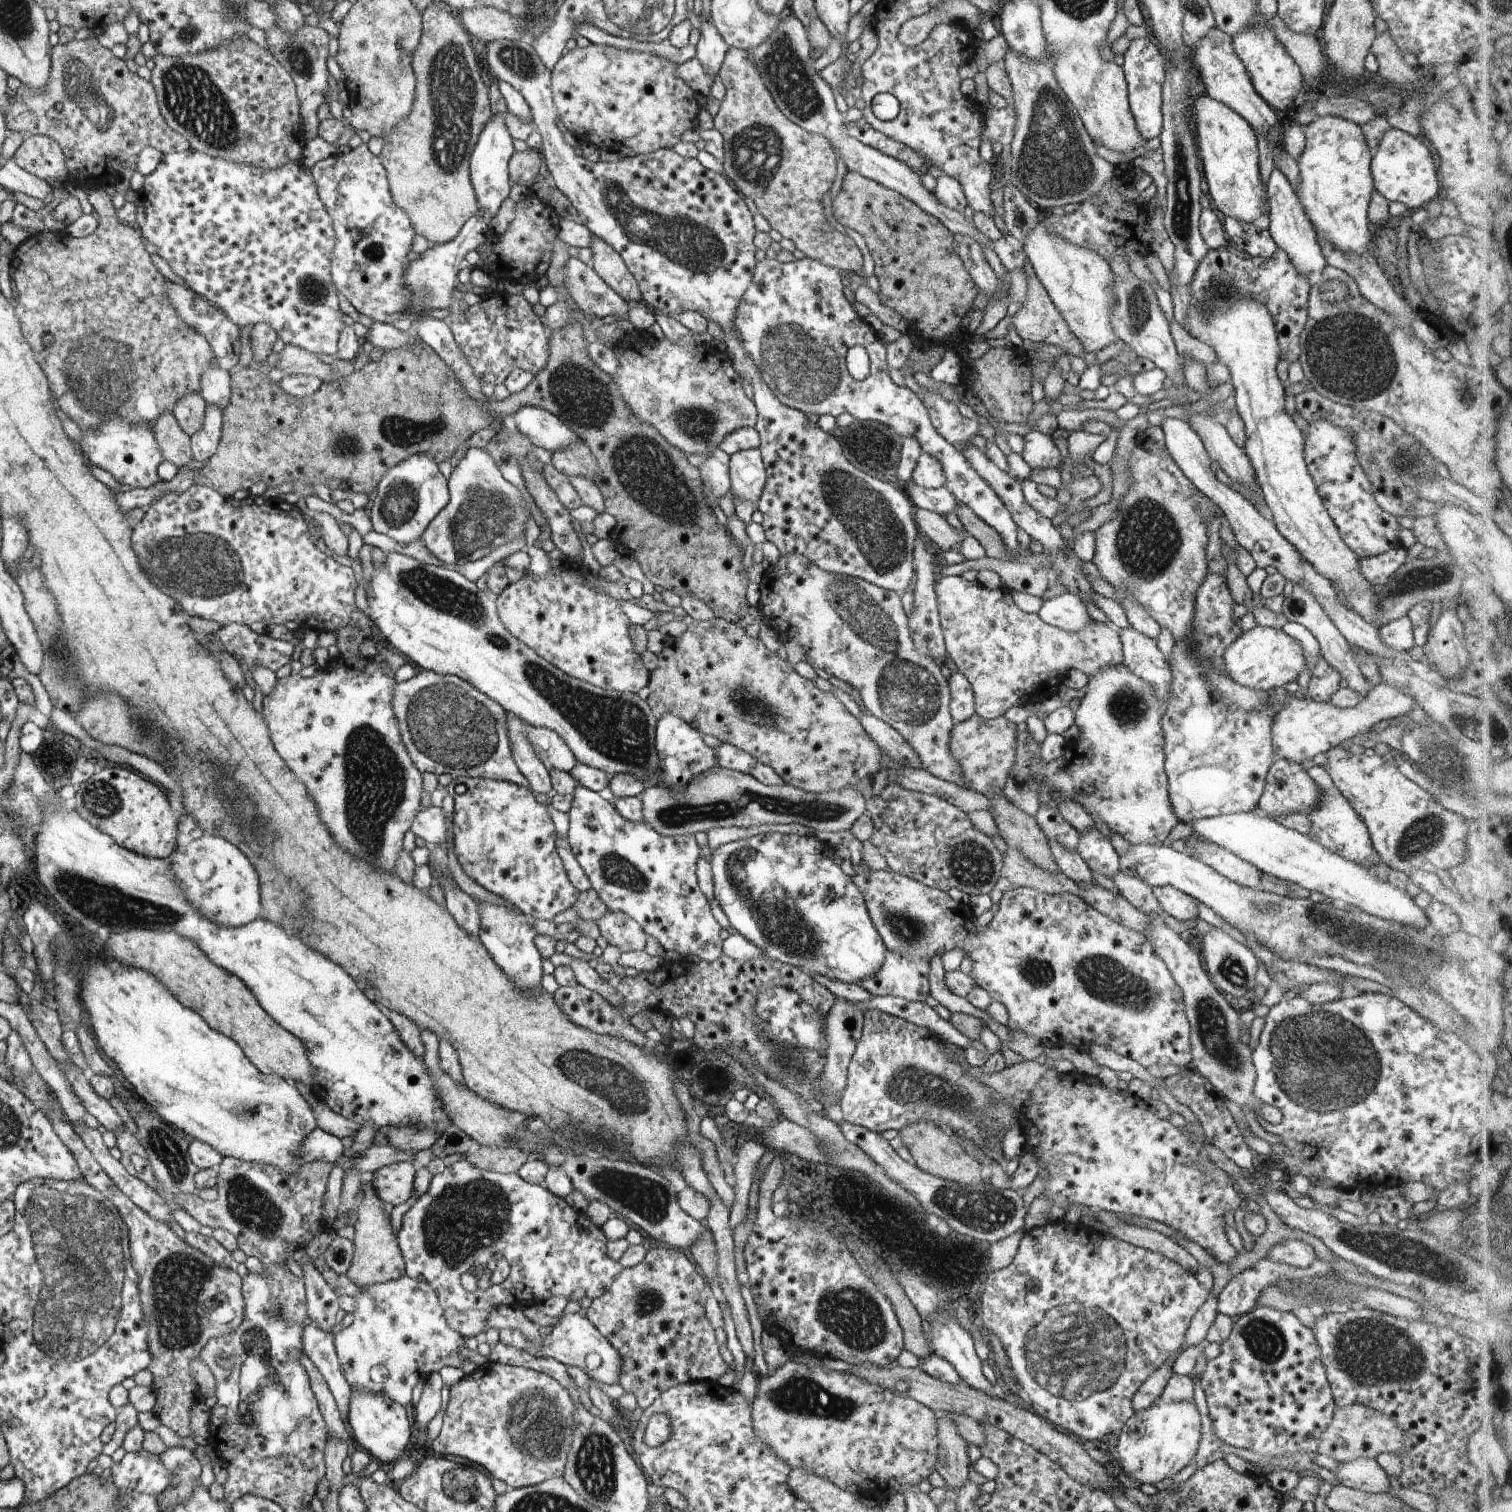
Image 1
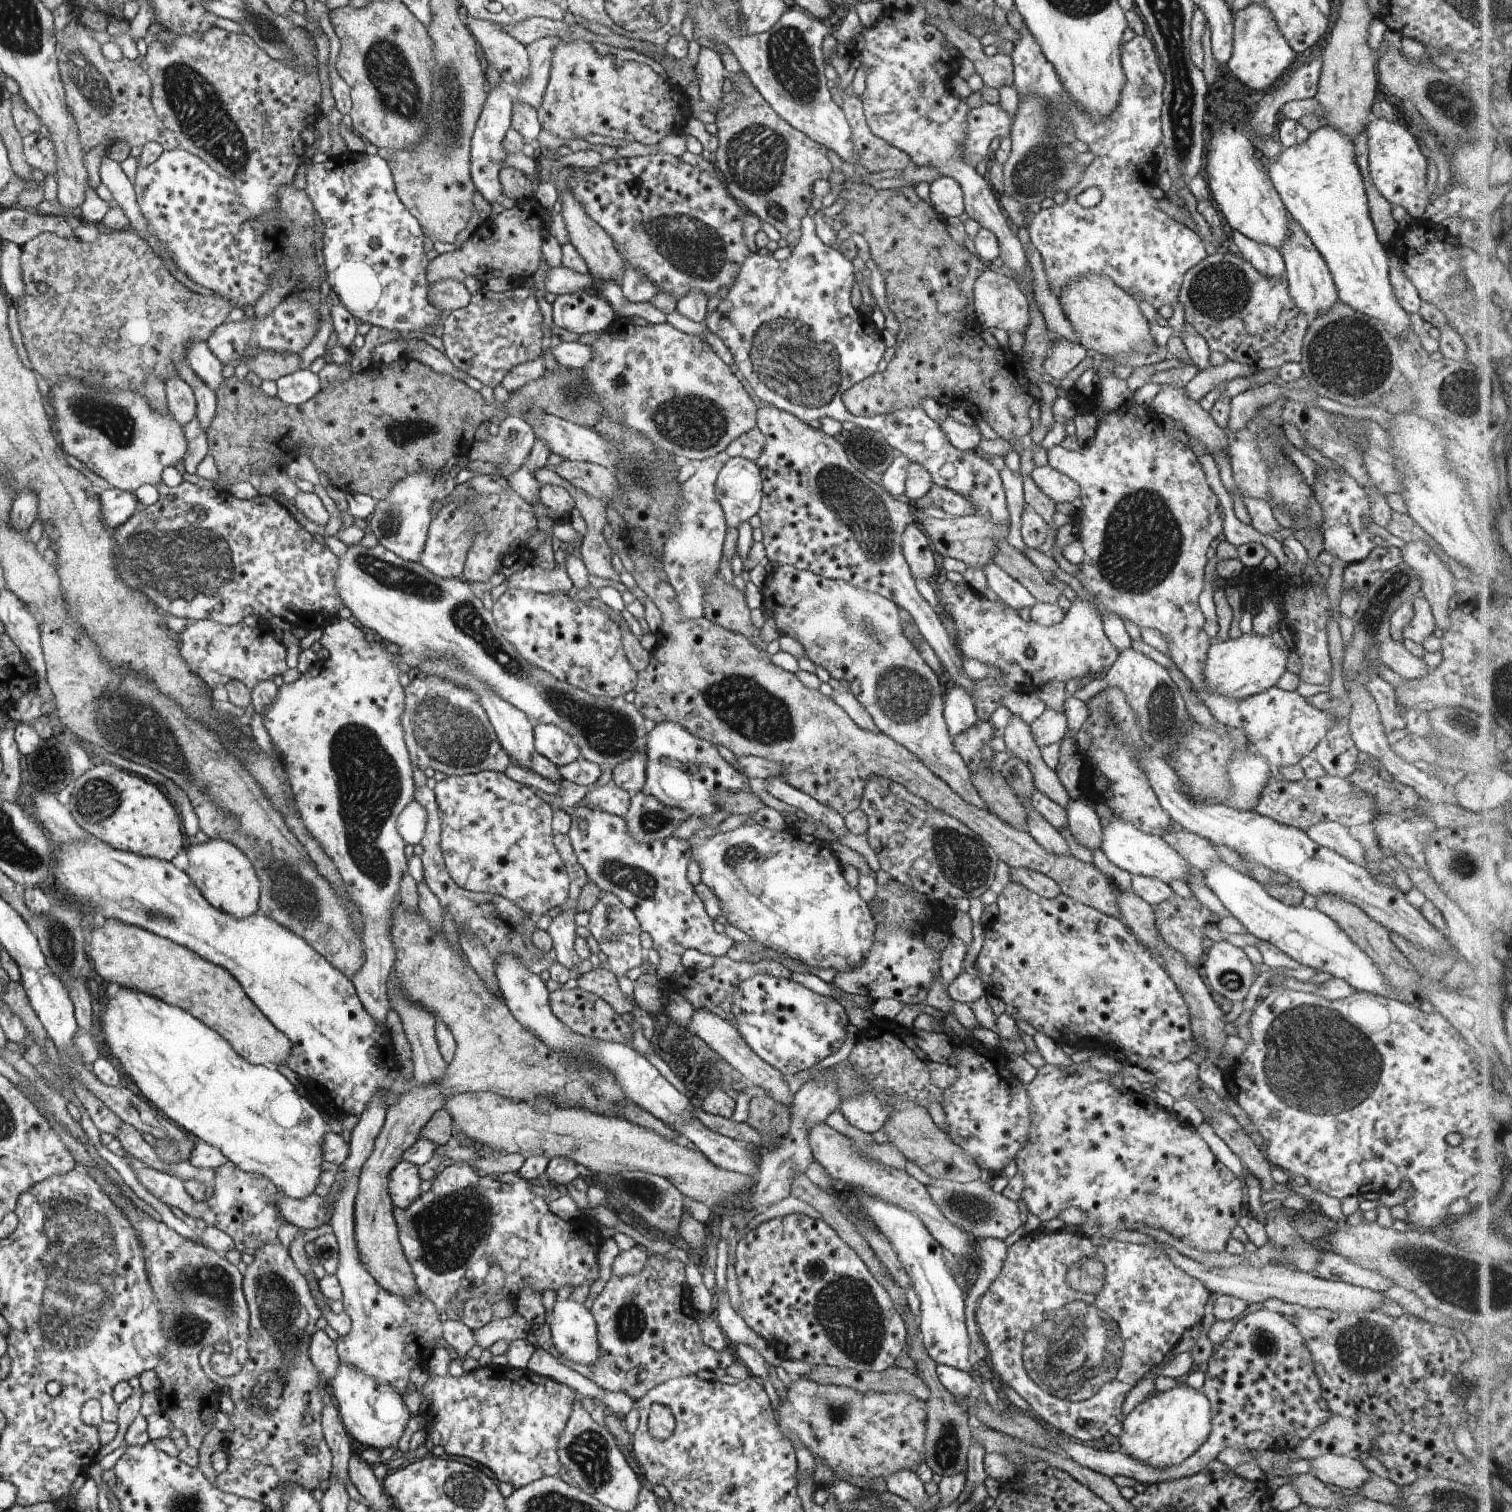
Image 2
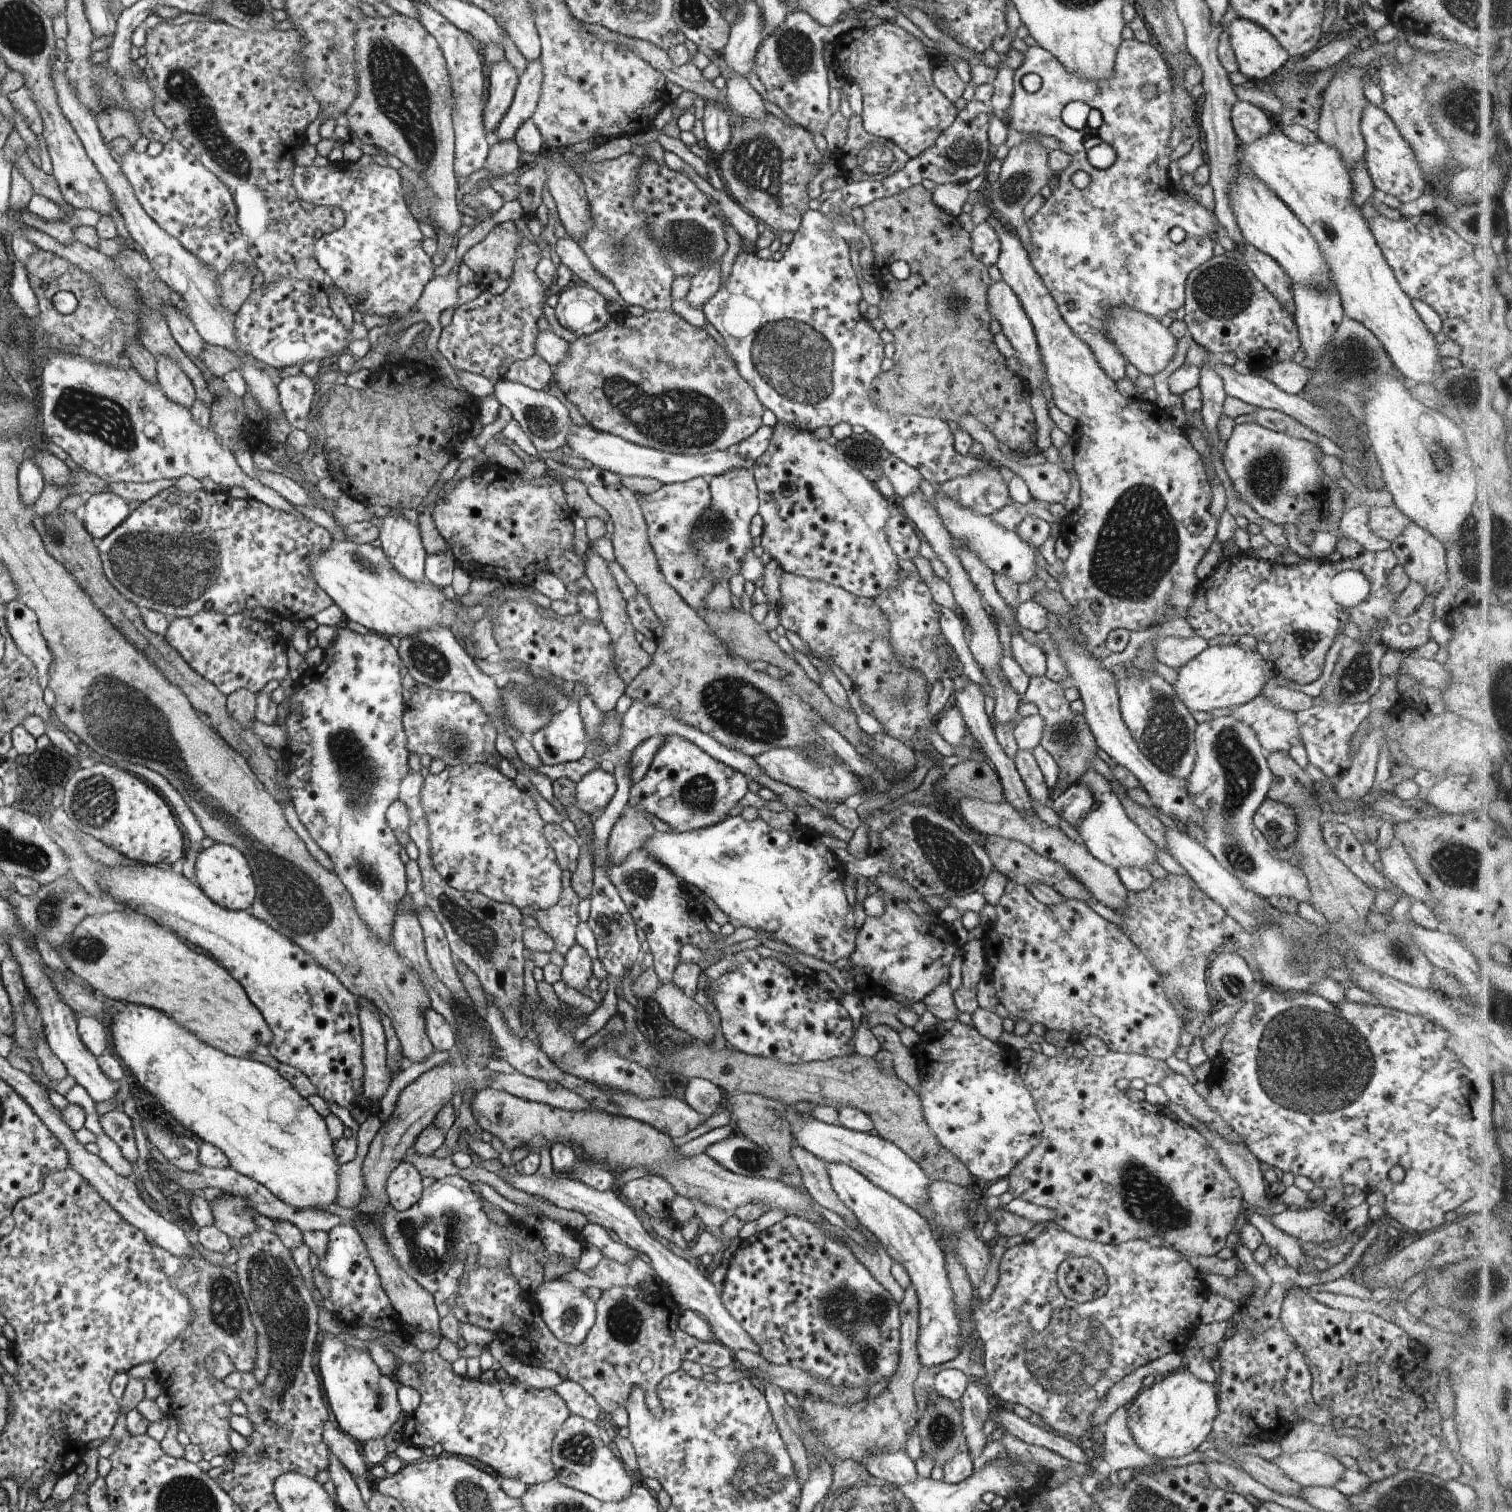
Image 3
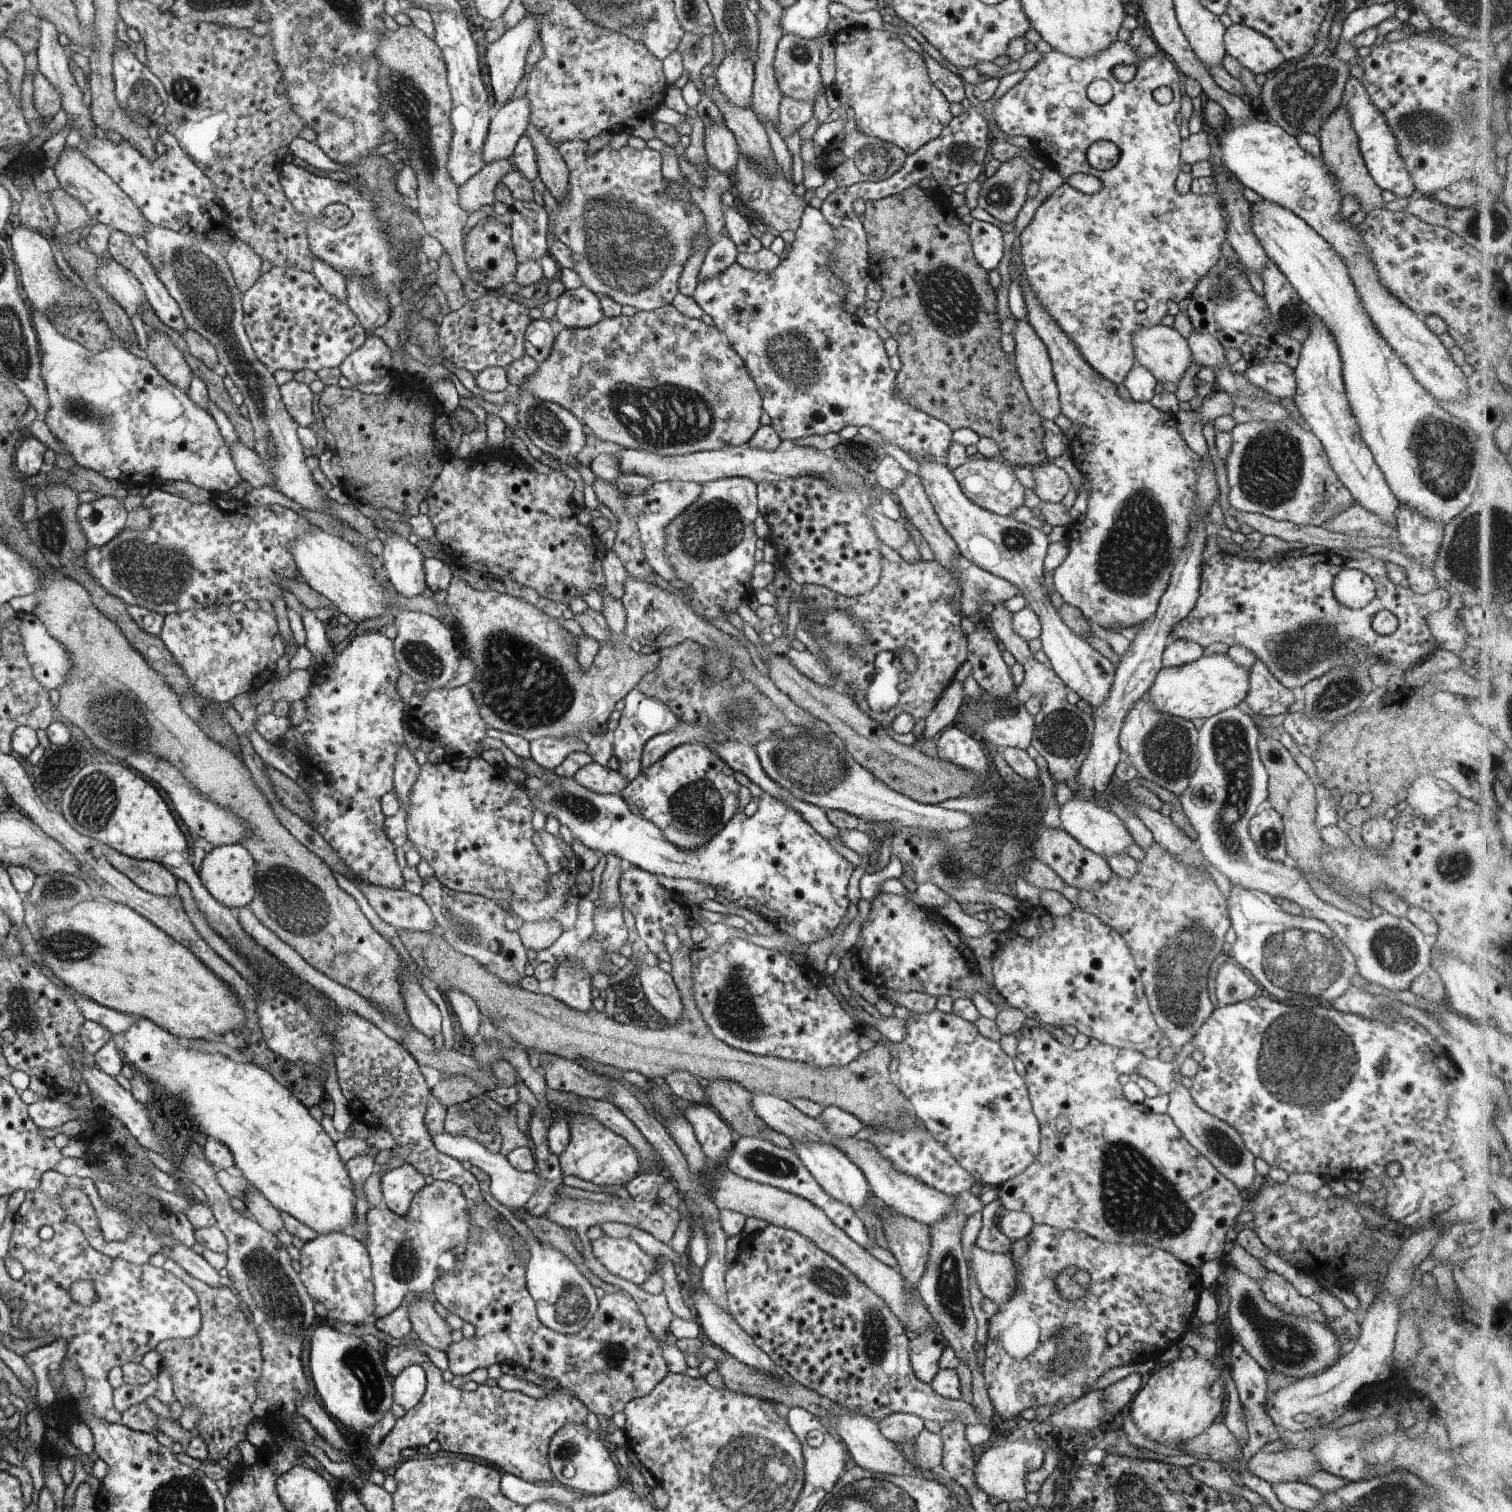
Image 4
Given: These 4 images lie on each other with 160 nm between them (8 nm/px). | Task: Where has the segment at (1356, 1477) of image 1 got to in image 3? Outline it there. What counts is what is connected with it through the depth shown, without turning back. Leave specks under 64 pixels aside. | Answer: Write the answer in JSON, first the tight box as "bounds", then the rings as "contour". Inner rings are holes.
{"bounds":[1273,1451,1347,1487],"contour":[[[1321,1451],[1283,1452],[1273,1466],[1302,1487],[1334,1487],[1347,1470],[1333,1455]]]}

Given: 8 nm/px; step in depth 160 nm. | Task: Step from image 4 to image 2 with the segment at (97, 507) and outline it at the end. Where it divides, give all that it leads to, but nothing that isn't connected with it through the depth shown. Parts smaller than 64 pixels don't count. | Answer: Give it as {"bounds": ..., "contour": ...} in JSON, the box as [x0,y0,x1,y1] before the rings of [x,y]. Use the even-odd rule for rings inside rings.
{"bounds":[100,489,138,529],"contour":[[[114,489],[103,490],[100,494],[100,506],[102,507],[102,522],[108,528],[116,529],[129,521],[135,514],[138,499],[135,494]]]}

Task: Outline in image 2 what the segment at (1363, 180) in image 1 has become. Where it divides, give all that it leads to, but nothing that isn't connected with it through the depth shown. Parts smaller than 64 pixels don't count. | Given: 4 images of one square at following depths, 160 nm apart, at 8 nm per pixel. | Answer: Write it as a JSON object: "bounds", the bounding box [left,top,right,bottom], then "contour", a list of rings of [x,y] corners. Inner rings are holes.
{"bounds":[1264,124,1413,336],"contour":[[[1323,124],[1302,144],[1282,148],[1278,160],[1264,159],[1264,165],[1289,216],[1302,226],[1324,258],[1336,286],[1337,300],[1380,320],[1392,336],[1408,336],[1413,331],[1411,316],[1400,306],[1391,286],[1388,249],[1378,240],[1370,219],[1355,146],[1346,134]]]}

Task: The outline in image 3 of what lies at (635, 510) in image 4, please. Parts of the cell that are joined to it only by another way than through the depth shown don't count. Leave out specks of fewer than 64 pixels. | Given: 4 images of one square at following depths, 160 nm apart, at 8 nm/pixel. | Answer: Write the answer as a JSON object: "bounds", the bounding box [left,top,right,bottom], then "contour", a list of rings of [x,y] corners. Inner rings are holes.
{"bounds":[638,476,714,612],"contour":[[[700,476],[688,482],[663,485],[655,492],[638,497],[642,516],[648,526],[648,542],[654,550],[665,582],[668,582],[696,612],[705,609],[704,600],[714,587],[712,574],[704,568],[706,558],[700,556],[690,542],[690,536],[694,532],[694,526],[698,524],[700,514],[704,514],[710,508],[711,492],[708,479]]]}

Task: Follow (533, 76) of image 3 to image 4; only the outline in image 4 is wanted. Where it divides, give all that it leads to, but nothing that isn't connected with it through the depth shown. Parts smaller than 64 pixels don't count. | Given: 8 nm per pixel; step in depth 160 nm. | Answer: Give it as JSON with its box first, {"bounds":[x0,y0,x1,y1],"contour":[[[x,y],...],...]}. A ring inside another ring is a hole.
{"bounds":[482,96,530,164],"contour":[[[526,96],[497,107],[485,146],[482,146],[482,162],[490,164],[504,158],[511,159],[518,140],[526,133],[529,117],[530,106]]]}

